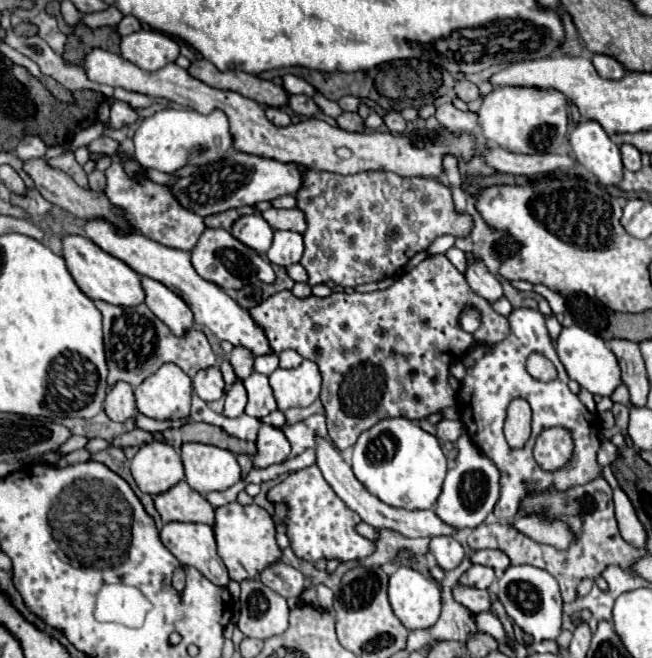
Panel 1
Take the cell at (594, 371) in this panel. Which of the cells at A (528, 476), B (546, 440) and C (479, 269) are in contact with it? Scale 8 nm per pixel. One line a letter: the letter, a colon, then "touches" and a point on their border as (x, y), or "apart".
A: touches (560, 361)
B: apart
C: apart

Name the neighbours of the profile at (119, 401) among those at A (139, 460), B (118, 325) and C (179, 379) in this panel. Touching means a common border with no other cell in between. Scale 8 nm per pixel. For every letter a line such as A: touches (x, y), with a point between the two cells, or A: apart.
A: apart
B: touches (124, 382)
C: touches (135, 401)

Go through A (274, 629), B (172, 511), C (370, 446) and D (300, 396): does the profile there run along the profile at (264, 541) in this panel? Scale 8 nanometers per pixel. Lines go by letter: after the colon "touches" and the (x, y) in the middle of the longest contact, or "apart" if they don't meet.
A: touches (249, 579)
B: touches (214, 517)
C: apart
D: apart

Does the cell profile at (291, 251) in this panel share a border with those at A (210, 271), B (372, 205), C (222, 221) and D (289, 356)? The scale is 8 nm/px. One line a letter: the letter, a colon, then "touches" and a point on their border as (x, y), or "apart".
A: touches (268, 260)
B: touches (304, 247)
C: apart
D: apart

